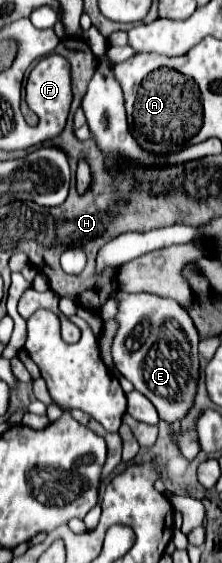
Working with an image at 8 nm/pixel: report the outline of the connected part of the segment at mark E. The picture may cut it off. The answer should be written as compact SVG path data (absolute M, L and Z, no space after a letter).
M118 291L120 297L120 309L118 309L118 333L114 337L112 345L112 357L114 365L120 375L124 375L136 391L146 395L150 403L156 407L160 419L168 425L180 423L188 411L194 407L194 397L198 389L200 379L200 363L196 363L198 355L198 331L194 327L194 321L190 319L188 311L184 311L176 301L152 295L152 293L124 293Z

